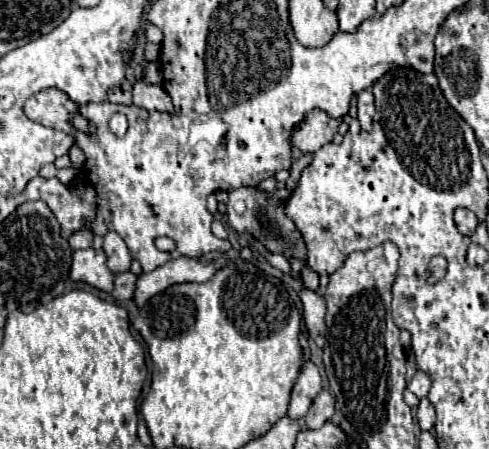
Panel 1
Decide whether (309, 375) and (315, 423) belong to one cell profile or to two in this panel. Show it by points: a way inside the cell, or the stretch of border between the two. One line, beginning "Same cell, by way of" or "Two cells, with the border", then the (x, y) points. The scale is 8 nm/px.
Two cells, with the border (302, 421), (312, 401), (325, 388)

